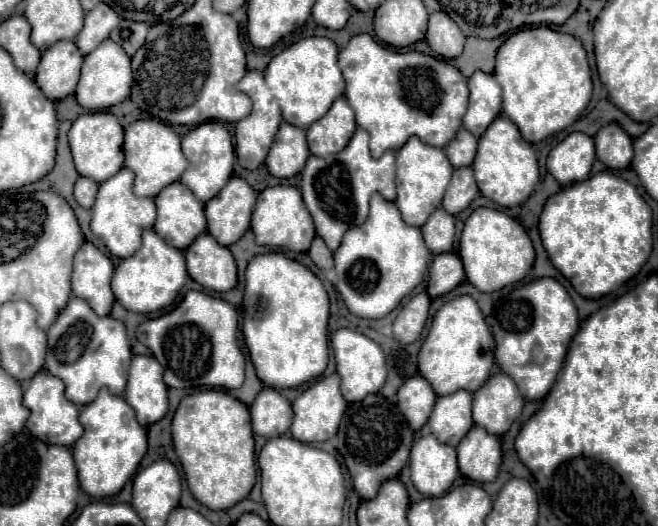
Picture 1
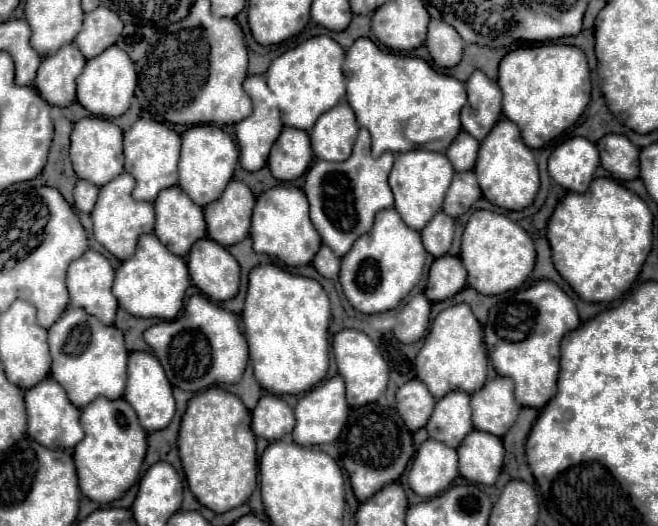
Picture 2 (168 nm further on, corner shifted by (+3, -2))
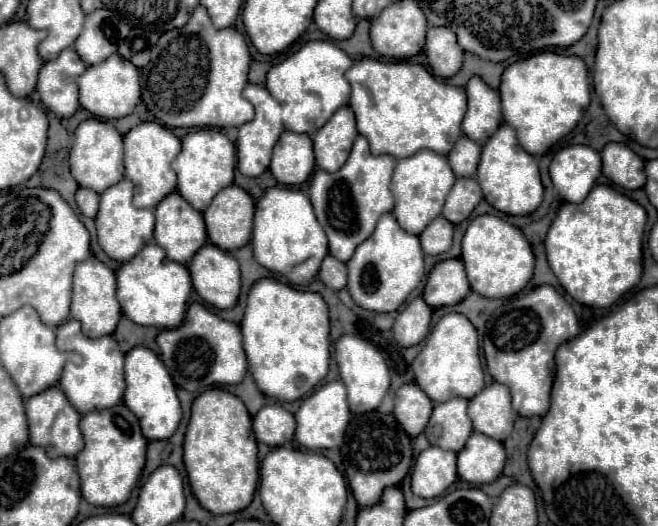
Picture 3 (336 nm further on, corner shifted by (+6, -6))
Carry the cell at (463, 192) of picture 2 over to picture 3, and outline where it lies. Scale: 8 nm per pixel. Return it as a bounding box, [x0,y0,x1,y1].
[443,179,481,223]

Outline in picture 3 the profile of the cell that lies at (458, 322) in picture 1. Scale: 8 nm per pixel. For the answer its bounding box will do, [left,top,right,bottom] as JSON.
[413,313,483,403]

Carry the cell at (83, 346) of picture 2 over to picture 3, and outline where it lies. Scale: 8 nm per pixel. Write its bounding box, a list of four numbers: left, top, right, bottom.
[57,319,125,415]

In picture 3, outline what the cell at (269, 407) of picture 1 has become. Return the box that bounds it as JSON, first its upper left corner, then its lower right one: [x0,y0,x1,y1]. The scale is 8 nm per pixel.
[253,405,295,447]

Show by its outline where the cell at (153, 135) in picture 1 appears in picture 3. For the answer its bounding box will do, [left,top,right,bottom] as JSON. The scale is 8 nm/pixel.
[125,121,181,207]

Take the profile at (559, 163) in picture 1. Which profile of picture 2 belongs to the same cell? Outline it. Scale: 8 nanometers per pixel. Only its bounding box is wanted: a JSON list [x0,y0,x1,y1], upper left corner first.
[548,137,598,193]

